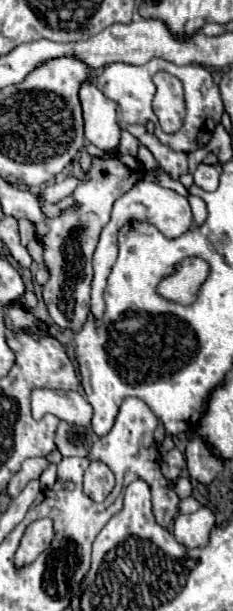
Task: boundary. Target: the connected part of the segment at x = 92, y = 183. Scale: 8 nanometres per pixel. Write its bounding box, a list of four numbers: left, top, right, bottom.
[40,159,142,333]

